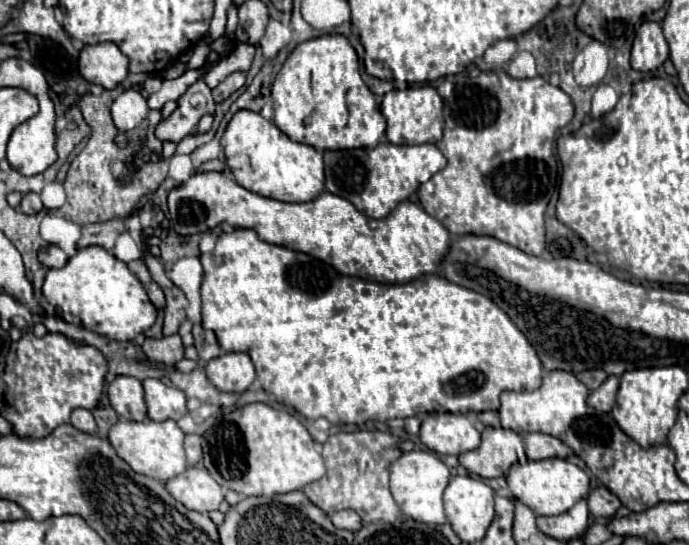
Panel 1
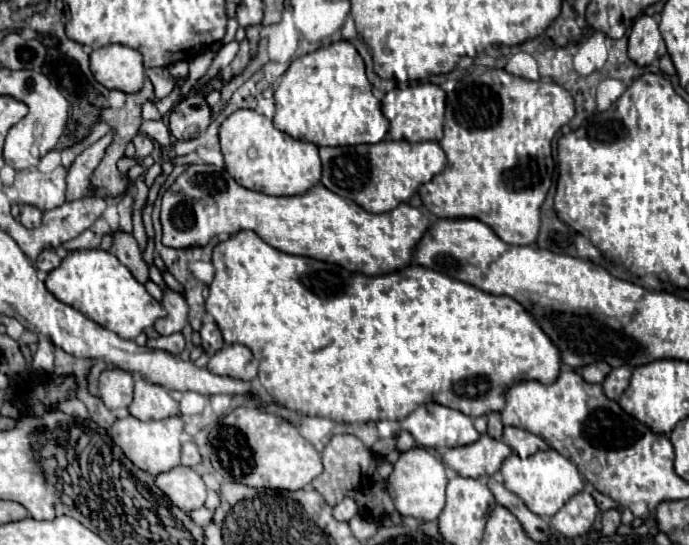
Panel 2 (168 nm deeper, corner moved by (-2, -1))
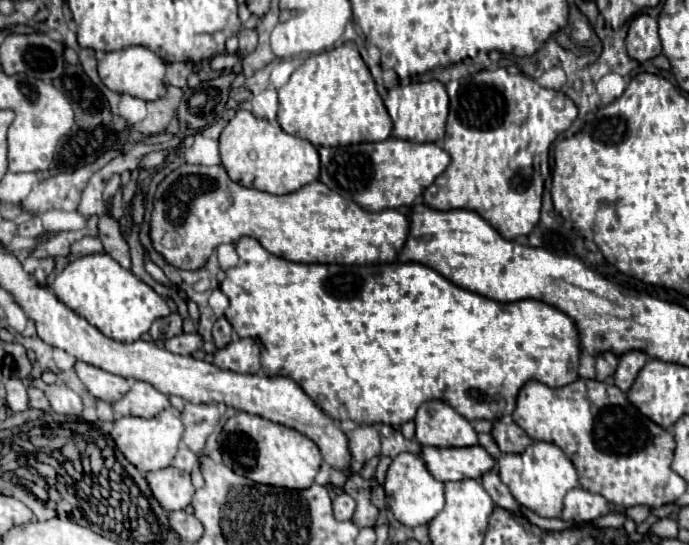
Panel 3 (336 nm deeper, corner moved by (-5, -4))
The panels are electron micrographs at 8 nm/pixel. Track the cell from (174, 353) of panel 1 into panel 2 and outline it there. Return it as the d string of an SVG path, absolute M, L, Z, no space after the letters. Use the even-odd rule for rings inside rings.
M175 332L175 334L169 334L169 336L159 336L159 338L155 338L155 340L147 340L147 346L177 356L177 354L181 354L183 348L185 348L185 338L183 338L181 332Z

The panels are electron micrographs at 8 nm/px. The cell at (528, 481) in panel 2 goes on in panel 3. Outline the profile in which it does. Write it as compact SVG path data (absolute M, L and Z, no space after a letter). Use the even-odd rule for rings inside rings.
M534 441L522 453L502 455L498 459L498 475L508 485L514 499L540 517L560 517L566 493L578 485L578 473L572 461L554 443L542 441Z

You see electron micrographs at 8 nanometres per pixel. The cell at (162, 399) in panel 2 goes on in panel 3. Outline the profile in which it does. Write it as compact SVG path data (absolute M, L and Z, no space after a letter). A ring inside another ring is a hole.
M134 381L130 391L120 401L112 403L112 411L120 415L136 415L144 419L156 417L166 407L170 407L168 397L144 381Z

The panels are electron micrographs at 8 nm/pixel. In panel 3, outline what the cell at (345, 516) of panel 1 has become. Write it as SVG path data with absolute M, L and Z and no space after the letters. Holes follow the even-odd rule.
M340 493L340 495L332 497L332 509L334 509L334 517L338 521L348 521L348 519L352 519L352 513L356 509L356 501L350 495Z

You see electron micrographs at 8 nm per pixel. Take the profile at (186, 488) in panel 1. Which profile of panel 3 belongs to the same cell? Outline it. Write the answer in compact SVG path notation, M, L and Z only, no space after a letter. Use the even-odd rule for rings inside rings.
M176 467L146 473L146 481L164 511L178 511L192 503L194 485L190 481L190 475Z

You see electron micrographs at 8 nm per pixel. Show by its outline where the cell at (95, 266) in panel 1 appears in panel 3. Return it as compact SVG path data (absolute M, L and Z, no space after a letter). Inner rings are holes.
M94 253L68 263L66 269L56 275L52 291L66 307L84 317L100 333L126 343L138 341L156 319L170 313L166 301L150 285L140 281L130 269L120 267L108 253Z

